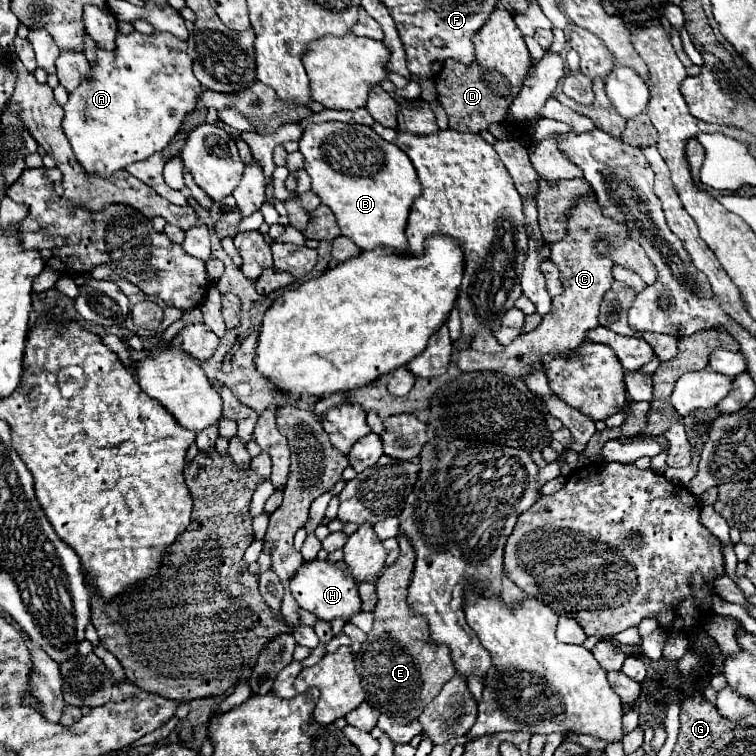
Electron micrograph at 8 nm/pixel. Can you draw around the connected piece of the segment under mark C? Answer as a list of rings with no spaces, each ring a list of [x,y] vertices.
[[[580,201],[568,215],[568,235],[550,247],[550,259],[560,271],[560,281],[564,291],[552,299],[552,309],[542,317],[542,323],[512,341],[500,353],[478,353],[474,349],[464,349],[454,355],[454,363],[462,371],[502,371],[510,377],[524,379],[530,371],[542,371],[544,357],[578,357],[578,349],[586,339],[588,329],[598,327],[600,303],[604,293],[612,287],[612,267],[614,263],[596,253],[594,241],[608,237],[610,241],[628,239],[628,229],[612,219],[606,219],[596,201]]]

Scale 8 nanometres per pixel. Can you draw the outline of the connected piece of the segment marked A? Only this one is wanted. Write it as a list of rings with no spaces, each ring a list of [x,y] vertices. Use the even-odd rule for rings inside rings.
[[[132,31],[128,35],[116,37],[116,51],[98,49],[96,67],[78,89],[70,93],[68,105],[64,107],[64,133],[74,149],[80,167],[94,177],[112,179],[116,173],[124,171],[128,165],[138,163],[168,147],[172,137],[182,125],[184,115],[194,107],[194,101],[202,85],[192,73],[192,61],[186,55],[186,43],[170,33],[142,35]]]

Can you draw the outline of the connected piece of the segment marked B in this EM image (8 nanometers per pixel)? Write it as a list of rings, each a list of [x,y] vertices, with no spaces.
[[[338,121],[308,125],[298,145],[304,155],[304,169],[312,179],[310,191],[332,209],[342,235],[362,251],[384,247],[406,255],[404,229],[410,207],[420,197],[420,183],[408,155],[384,141],[372,127]]]

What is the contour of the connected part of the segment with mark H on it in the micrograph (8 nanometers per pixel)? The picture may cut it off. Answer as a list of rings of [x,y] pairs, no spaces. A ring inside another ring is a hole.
[[[314,559],[312,563],[304,563],[296,575],[290,581],[290,591],[298,605],[310,613],[314,613],[322,621],[332,621],[332,619],[344,619],[350,621],[350,617],[358,615],[362,609],[362,601],[356,589],[356,581],[346,573],[344,567],[338,567],[342,563],[330,565],[328,561],[318,561]]]

